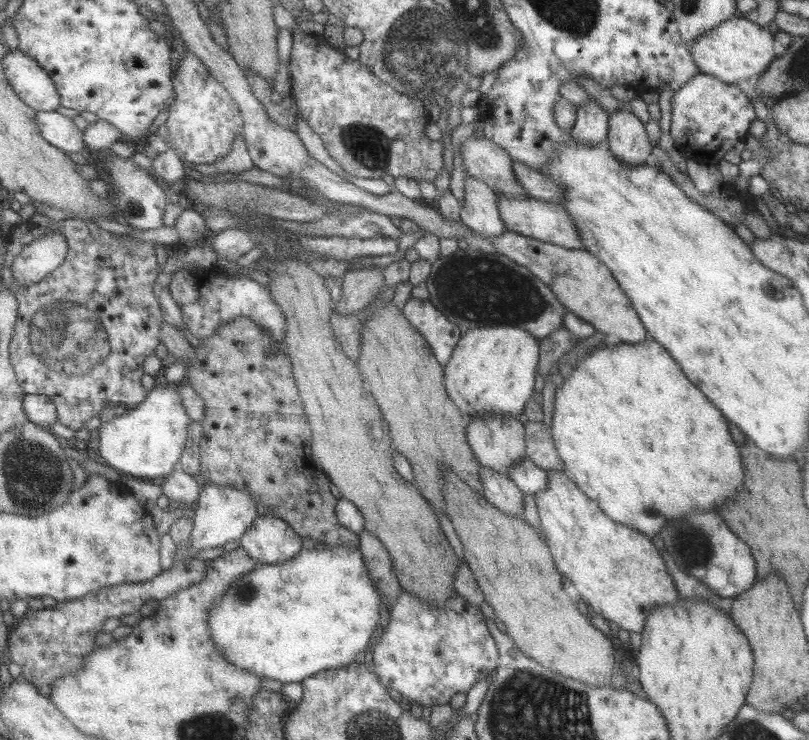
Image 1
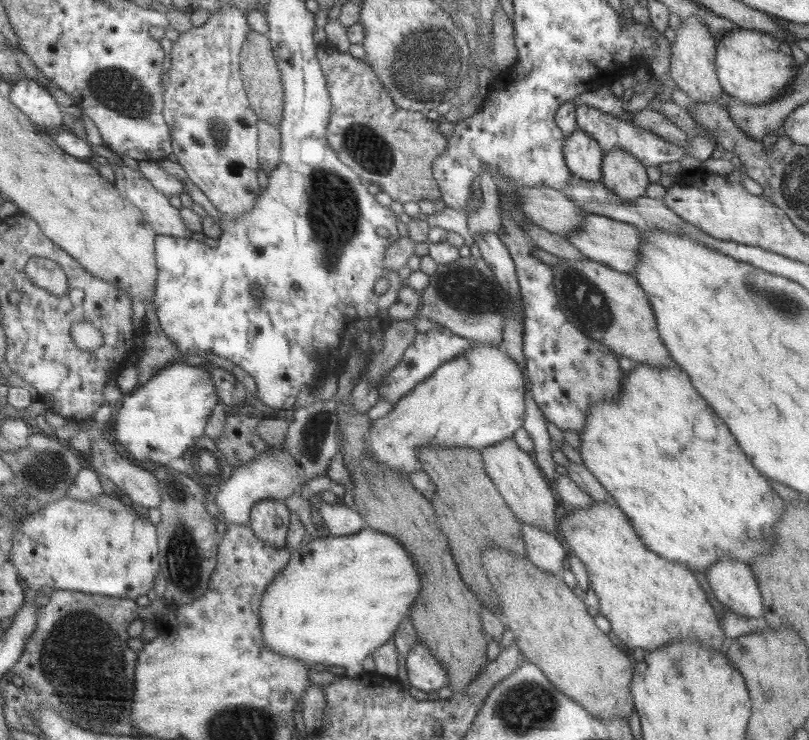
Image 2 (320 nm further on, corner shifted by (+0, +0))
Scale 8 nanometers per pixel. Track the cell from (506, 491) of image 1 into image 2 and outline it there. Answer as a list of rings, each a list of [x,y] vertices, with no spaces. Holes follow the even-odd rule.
[[[528,524],[521,526],[528,561],[543,572],[560,575],[563,571],[562,559],[567,558],[565,544],[550,532]]]

